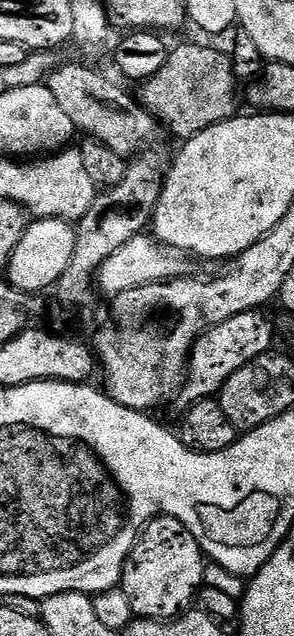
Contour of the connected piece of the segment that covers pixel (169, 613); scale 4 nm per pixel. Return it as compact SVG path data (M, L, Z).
M158 517L144 527L128 562L122 589L136 618L171 620L180 617L197 601L204 586L206 555L198 540L177 518Z

